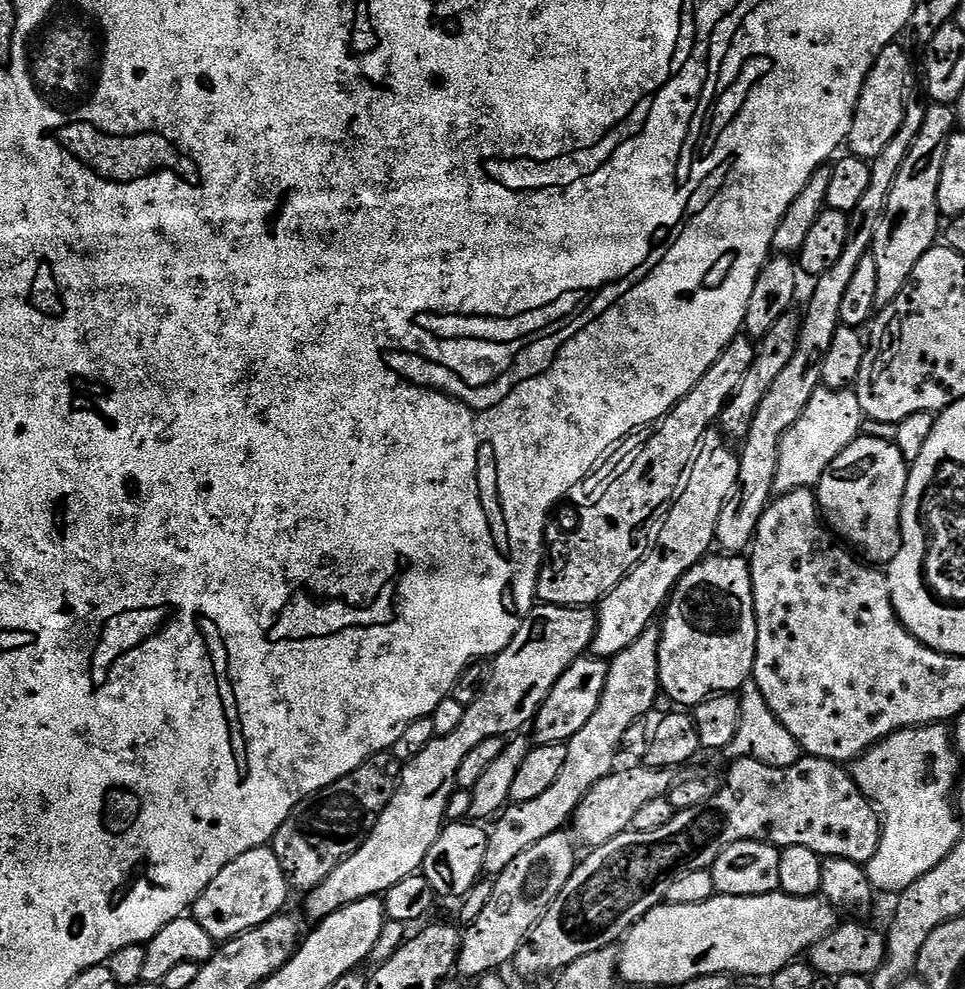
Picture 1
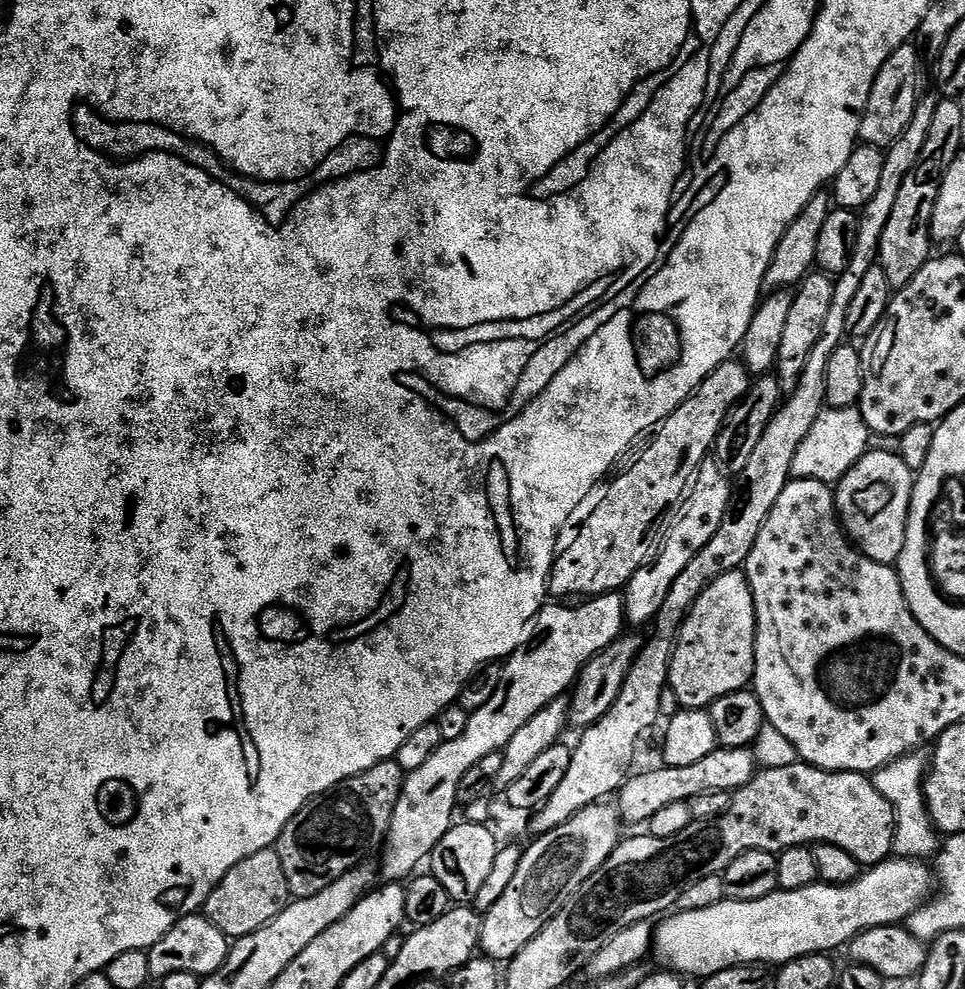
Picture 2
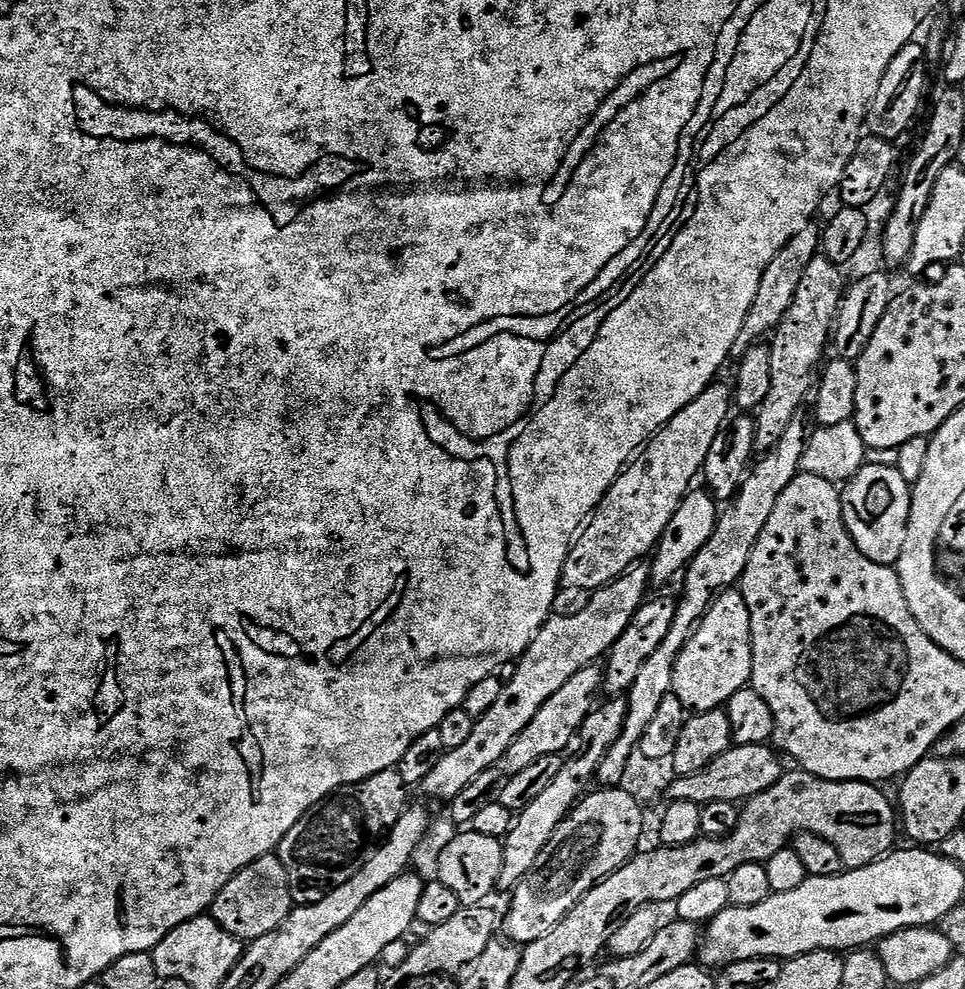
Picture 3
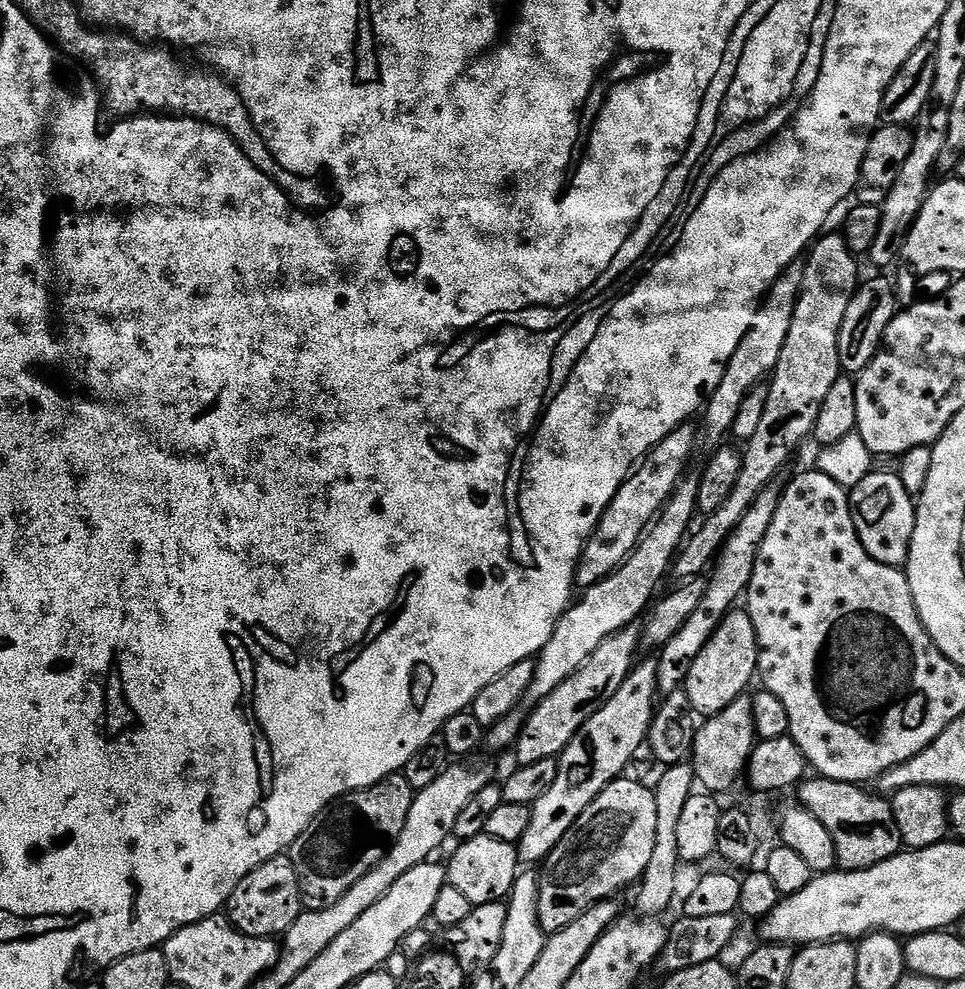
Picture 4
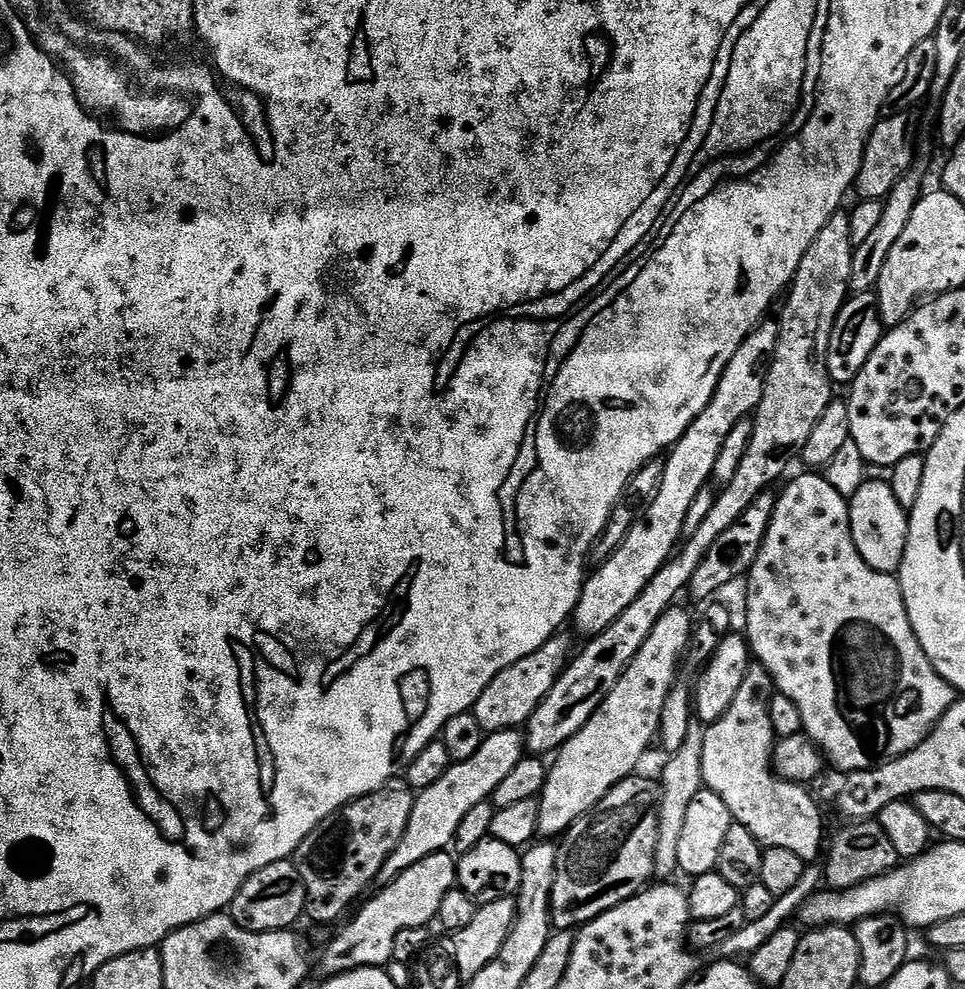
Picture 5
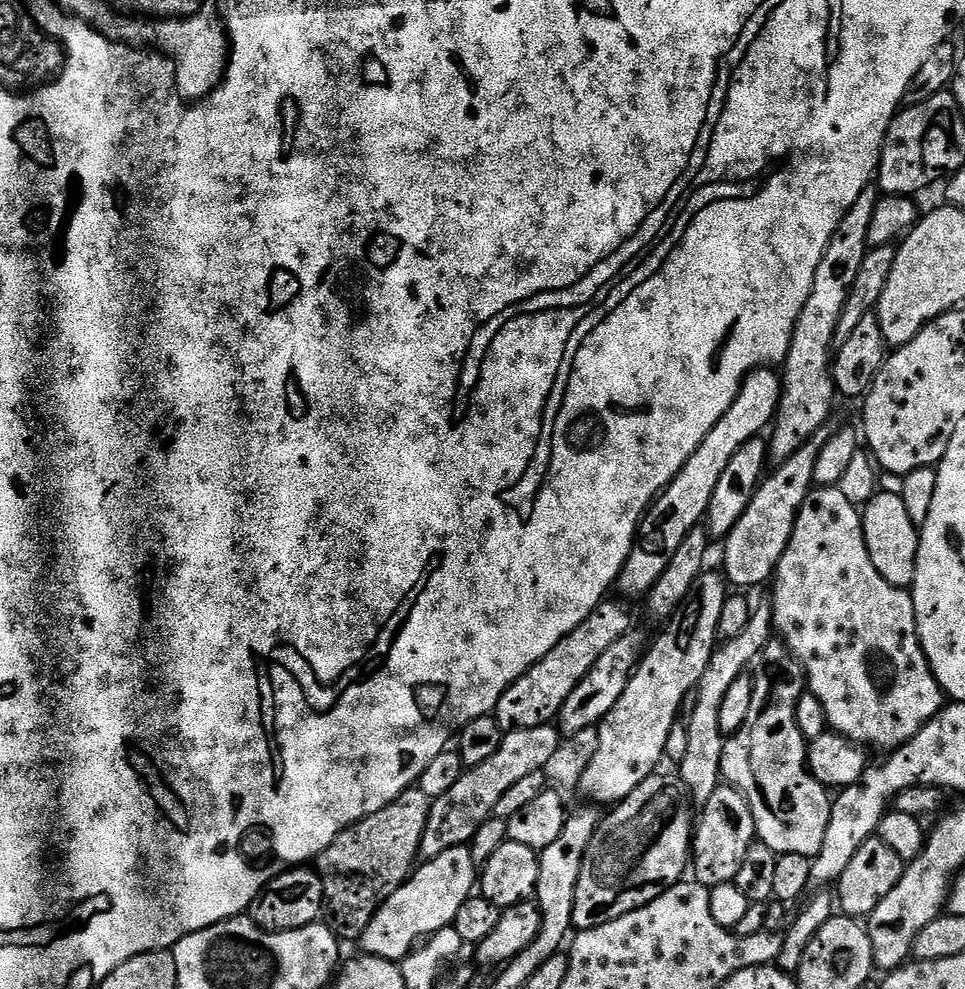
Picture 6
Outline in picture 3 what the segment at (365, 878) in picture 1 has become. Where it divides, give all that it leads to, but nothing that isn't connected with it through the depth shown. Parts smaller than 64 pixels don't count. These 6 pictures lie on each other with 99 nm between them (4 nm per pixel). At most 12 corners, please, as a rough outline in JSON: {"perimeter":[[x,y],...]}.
{"perimeter":[[640,562],[553,614],[502,695],[422,791],[451,801],[497,767],[578,670],[607,657],[650,589]]}

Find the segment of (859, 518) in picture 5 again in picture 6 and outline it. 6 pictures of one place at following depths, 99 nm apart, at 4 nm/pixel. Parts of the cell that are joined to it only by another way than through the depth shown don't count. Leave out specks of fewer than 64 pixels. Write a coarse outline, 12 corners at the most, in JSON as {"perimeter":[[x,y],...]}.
{"perimeter":[[895,491],[863,505],[870,562],[911,589],[918,525]]}

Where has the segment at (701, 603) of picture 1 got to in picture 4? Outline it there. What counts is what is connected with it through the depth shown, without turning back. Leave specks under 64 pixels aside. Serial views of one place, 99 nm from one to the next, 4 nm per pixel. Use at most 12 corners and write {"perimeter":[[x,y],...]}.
{"perimeter":[[733,610],[684,679],[697,717],[745,695],[760,647]]}

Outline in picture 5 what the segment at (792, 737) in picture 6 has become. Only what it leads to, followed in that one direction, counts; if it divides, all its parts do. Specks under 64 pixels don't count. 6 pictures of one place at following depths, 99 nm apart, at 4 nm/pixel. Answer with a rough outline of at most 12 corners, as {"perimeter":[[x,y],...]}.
{"perimeter":[[749,667],[704,728],[704,787],[764,848],[812,862],[824,820],[774,767],[774,683]]}

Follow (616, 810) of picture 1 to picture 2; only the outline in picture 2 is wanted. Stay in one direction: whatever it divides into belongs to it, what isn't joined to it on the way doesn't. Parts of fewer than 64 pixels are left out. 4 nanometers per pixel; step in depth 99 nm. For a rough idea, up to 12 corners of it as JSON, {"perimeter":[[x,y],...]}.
{"perimeter":[[716,747],[691,766],[629,775],[625,825],[707,792],[733,793],[758,771],[748,748]]}

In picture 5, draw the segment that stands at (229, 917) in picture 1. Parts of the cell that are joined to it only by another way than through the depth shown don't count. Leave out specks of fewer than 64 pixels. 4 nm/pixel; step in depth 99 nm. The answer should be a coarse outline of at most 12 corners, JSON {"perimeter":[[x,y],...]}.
{"perimeter":[[291,859],[251,876],[230,915],[251,932],[295,929],[308,907]]}

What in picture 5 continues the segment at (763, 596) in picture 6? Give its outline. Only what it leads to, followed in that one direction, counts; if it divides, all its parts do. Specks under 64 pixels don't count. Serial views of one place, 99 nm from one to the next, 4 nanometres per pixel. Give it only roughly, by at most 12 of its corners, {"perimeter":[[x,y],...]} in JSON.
{"perimeter":[[704,728],[667,757],[660,794],[656,876],[677,875],[678,838],[704,787]]}

